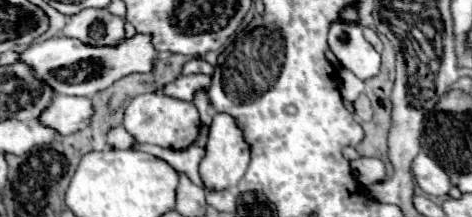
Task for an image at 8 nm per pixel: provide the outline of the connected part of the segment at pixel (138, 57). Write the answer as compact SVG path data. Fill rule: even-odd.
M135 34L133 38L123 38L117 46L85 46L85 42L77 42L77 38L49 38L45 42L29 46L21 60L29 64L41 80L45 80L57 94L69 96L93 96L109 88L113 82L121 80L127 74L135 72L151 72L155 68L157 50L151 44L149 34Z

